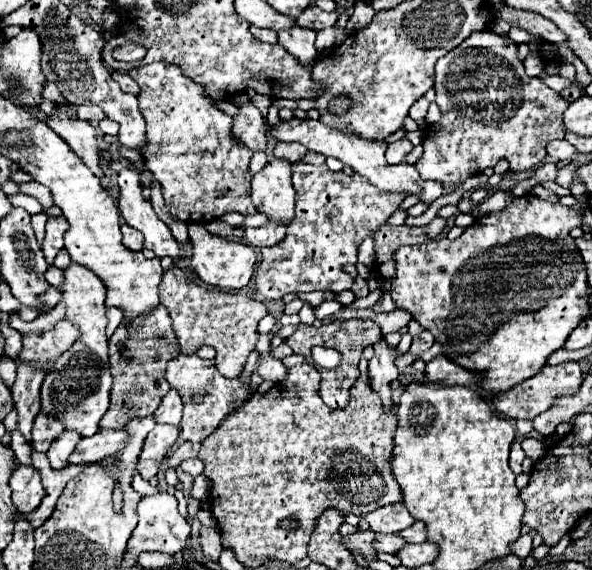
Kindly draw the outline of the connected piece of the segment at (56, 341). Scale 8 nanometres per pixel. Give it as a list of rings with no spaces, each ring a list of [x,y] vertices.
[[[60,321],[54,329],[44,333],[26,333],[22,335],[22,351],[16,361],[24,361],[48,375],[56,363],[56,357],[68,351],[76,339],[80,339],[80,331],[70,321]]]

